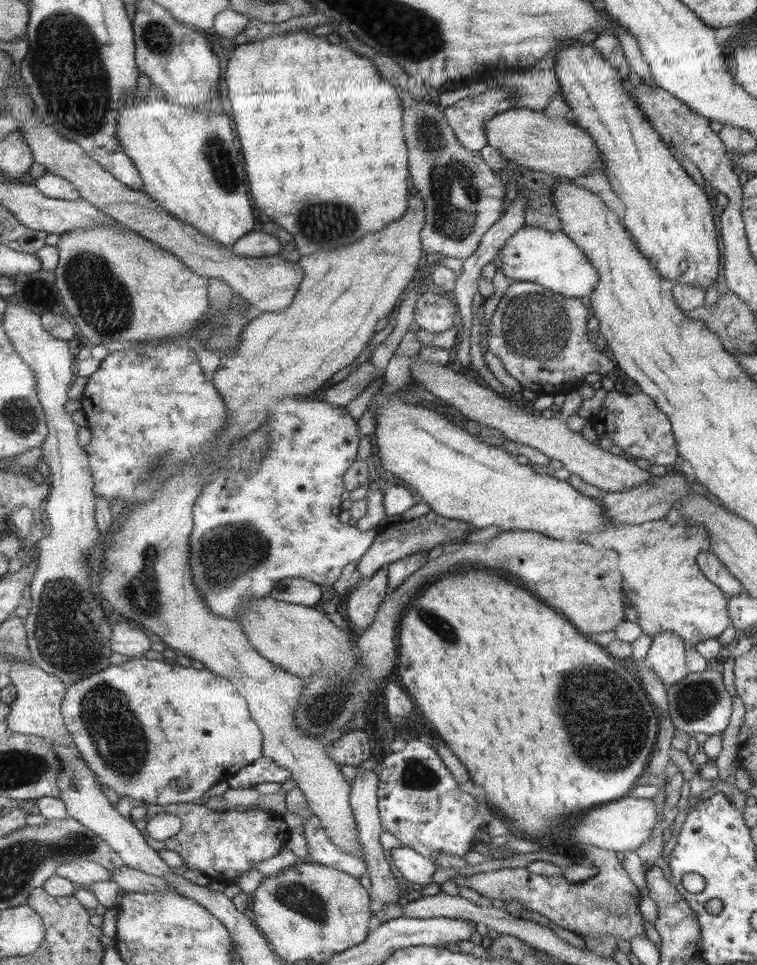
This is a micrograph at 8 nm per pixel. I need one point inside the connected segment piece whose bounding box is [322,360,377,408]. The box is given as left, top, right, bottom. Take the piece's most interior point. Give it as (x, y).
(341, 393)

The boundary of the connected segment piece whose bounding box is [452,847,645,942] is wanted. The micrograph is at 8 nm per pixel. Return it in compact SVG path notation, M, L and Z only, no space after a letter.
M581 847L581 856L597 867L596 876L583 882L568 882L561 873L554 876L535 874L525 867L502 868L464 878L455 875L452 879L456 887L469 889L491 900L518 902L526 910L546 916L553 924L582 936L620 936L630 942L632 936L645 935L638 907L640 892L631 883L615 853L595 847Z

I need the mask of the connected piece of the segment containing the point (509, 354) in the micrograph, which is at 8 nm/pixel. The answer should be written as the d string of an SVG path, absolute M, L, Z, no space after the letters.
M512 281L497 302L486 331L488 348L502 362L509 376L513 376L522 388L529 388L536 395L563 395L581 383L585 374L608 374L613 361L603 356L589 340L585 322L589 312L581 300L564 297L533 282Z

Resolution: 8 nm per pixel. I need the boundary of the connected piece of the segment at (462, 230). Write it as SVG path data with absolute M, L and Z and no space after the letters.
M400 88L398 99L403 105L403 130L407 132L407 150L411 150L411 180L417 195L425 203L425 221L422 230L423 252L433 255L449 256L465 260L478 248L482 234L498 221L506 190L498 180L497 174L483 162L480 152L465 150L449 128L446 118L425 100L415 100L411 91Z

